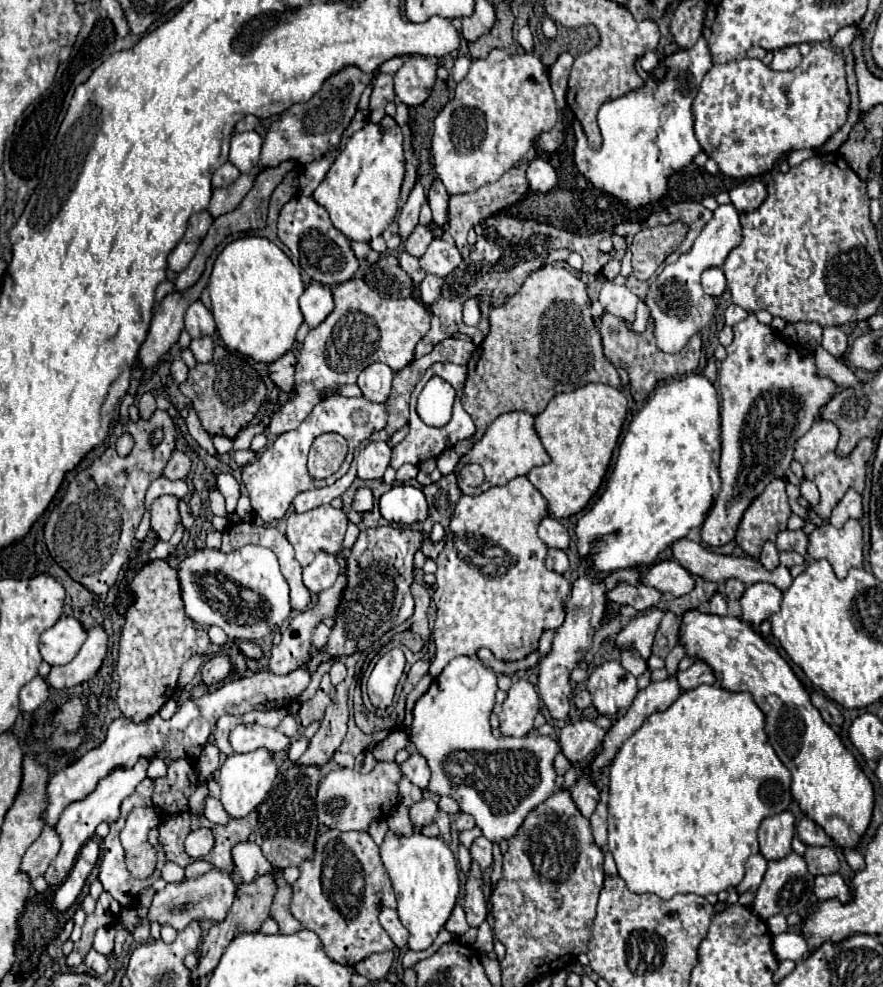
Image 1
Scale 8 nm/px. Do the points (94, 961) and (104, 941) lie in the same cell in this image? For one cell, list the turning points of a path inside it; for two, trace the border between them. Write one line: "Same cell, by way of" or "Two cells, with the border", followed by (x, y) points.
Two cells, with the border (93, 948), (96, 949), (96, 951), (99, 951), (102, 955), (110, 957)

